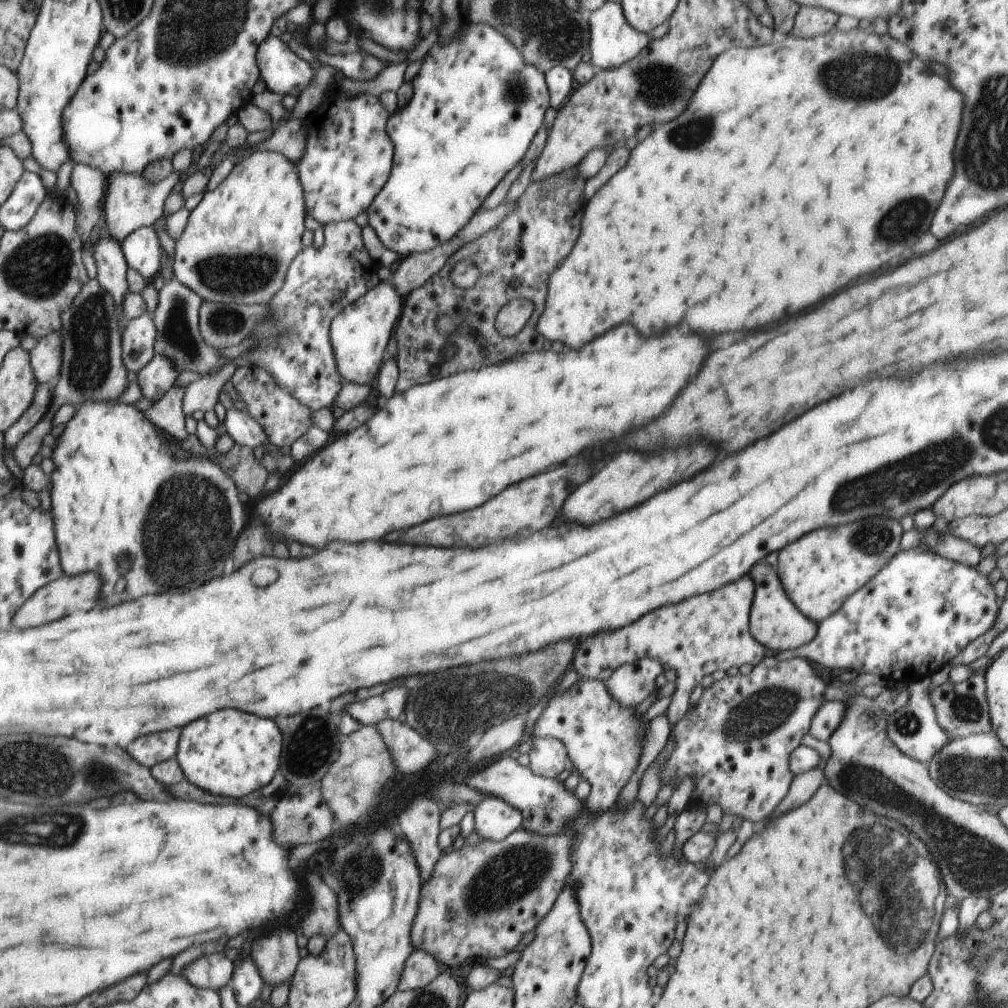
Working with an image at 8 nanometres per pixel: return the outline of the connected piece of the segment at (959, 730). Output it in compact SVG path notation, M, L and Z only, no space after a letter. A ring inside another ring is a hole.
M976 671L968 679L953 683L946 681L931 692L938 724L949 734L949 738L964 738L972 734L992 733L989 717L989 704L986 696L985 676L982 671Z

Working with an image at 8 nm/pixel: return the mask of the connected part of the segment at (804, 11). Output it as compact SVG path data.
M802 5L794 20L791 32L794 36L811 39L835 28L839 14L822 7Z

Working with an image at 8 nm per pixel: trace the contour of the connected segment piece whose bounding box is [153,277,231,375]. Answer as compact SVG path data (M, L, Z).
M176 277L172 278L170 282L166 282L162 288L158 291L158 304L156 306L156 311L154 312L154 324L156 326L156 340L154 343L155 354L162 354L166 358L170 358L176 366L178 372L196 372L196 374L208 375L214 368L222 368L226 362L231 362L231 360L226 360L218 349L208 346L199 329L199 310L203 303L203 298L200 298L198 294L192 292L190 288L186 288L184 284L180 284Z

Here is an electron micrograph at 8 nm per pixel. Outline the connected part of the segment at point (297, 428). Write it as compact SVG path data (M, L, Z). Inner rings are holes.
M260 366L236 367L231 382L237 394L246 402L246 410L254 418L257 427L263 429L270 443L277 448L291 446L315 425L311 418L313 411L280 388L272 375L264 368Z

